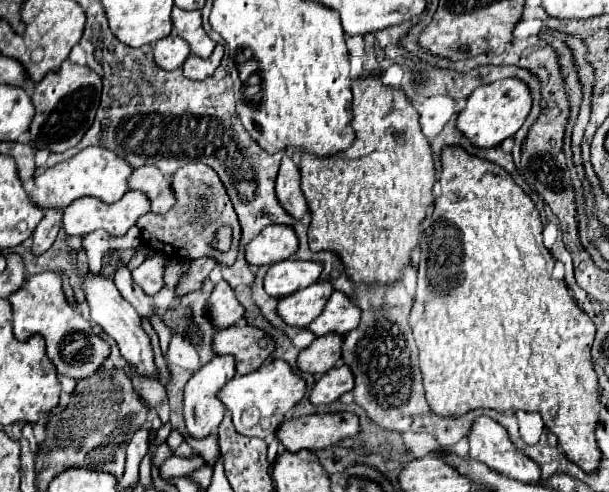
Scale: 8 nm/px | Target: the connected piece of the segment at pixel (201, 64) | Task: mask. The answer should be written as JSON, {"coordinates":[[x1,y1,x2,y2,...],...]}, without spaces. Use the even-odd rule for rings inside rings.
{"coordinates":[[217,45,213,55,209,59,201,59,201,57,195,57,191,55,185,63,183,63,183,75,187,79,207,79,213,75,213,71,219,67,223,59,223,47]]}

